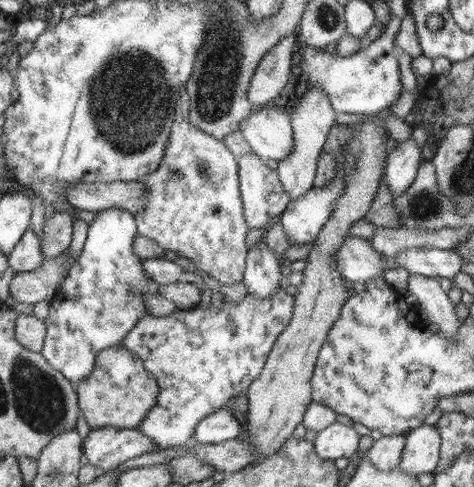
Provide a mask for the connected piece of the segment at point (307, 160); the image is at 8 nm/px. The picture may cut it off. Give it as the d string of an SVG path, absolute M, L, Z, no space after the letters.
M308 83L307 91L300 99L300 103L292 108L290 116L294 138L294 153L278 161L277 174L286 193L289 193L289 198L295 200L298 196L302 197L304 192L314 186L314 178L318 167L317 161L332 126L336 124L336 113L324 90L316 84L310 85Z

